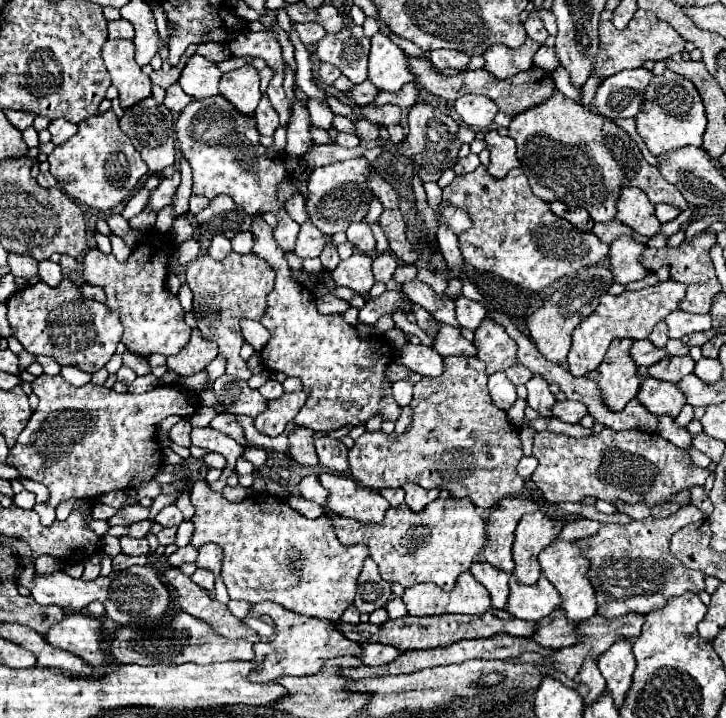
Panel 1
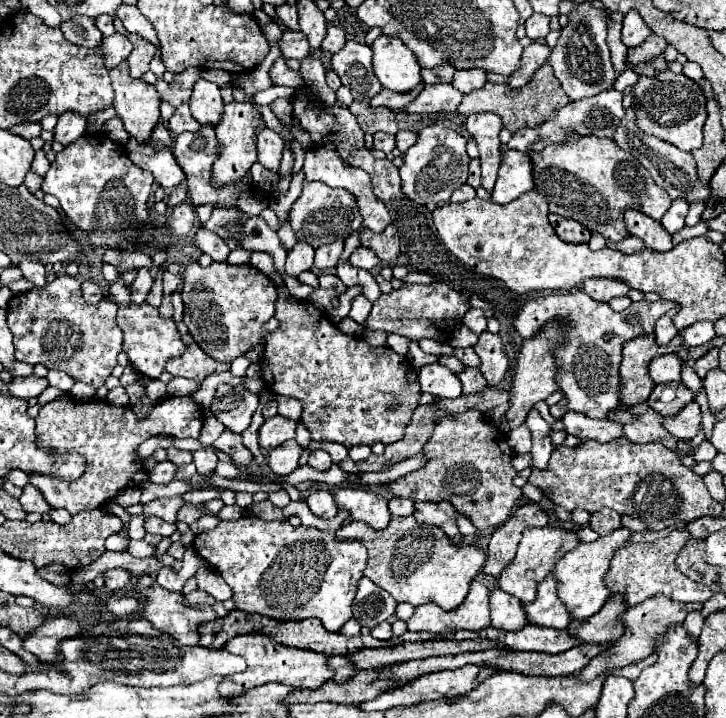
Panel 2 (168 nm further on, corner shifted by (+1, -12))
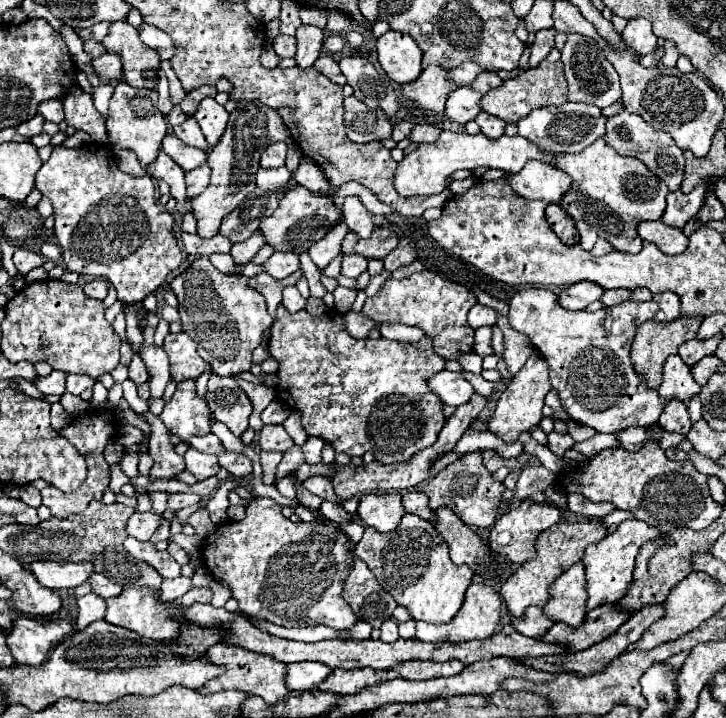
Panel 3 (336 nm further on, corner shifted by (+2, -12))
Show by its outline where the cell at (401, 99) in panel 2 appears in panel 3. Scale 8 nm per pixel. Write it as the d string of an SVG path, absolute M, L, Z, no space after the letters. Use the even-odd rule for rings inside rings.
M441 66L425 68L415 82L403 86L403 96L423 108L441 114L445 110L445 100L449 92L453 92L453 88L459 88L459 84L453 84L453 80L449 80L449 70L451 68Z

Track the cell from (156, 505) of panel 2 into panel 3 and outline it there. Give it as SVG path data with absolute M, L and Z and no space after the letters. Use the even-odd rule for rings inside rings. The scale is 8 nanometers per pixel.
M171 494L167 506L169 506L173 512L179 512L181 508L193 506L193 504L197 504L197 502L201 502L201 496L197 496L197 494Z

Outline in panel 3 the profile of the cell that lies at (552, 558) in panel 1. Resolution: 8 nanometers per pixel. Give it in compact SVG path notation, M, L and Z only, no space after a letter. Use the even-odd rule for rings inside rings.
M627 520L619 524L619 528L613 534L607 534L599 544L591 544L585 548L583 564L587 568L587 610L593 610L601 604L613 604L621 600L621 592L633 584L633 570L635 570L635 558L639 554L639 548L655 538L663 536L657 526L647 526L643 520Z

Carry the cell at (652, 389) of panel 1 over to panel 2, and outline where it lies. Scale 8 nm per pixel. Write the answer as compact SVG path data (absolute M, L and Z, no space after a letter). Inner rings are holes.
M692 400L678 416L662 416L662 424L674 438L694 438L702 424L700 406Z

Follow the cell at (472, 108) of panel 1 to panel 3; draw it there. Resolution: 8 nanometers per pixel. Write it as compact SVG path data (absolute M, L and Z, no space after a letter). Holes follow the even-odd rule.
M481 112L481 114L475 118L475 122L479 124L481 132L483 132L485 136L493 138L493 140L499 138L499 136L503 134L505 126L507 126L507 122L503 122L501 118L497 118L497 116L493 116L493 114L487 114L487 112Z

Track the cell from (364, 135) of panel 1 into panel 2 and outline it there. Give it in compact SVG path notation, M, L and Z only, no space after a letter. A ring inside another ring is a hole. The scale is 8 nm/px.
M376 132L374 134L374 150L382 150L384 154L390 154L394 150L394 136L384 134L384 132Z

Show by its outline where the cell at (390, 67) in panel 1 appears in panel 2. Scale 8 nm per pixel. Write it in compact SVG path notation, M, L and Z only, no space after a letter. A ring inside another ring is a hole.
M378 36L372 44L372 52L374 74L384 88L406 94L418 88L418 84L422 84L420 66L400 38Z

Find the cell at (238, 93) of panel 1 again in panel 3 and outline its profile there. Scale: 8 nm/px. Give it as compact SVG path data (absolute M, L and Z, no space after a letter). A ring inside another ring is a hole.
M255 102L237 104L237 108L231 112L225 134L221 136L219 144L207 158L211 164L211 182L199 196L191 200L191 208L197 218L197 234L201 238L215 236L223 216L229 214L255 188L255 174L259 168L261 152L273 142L293 142L281 116L265 104L261 102L257 104Z

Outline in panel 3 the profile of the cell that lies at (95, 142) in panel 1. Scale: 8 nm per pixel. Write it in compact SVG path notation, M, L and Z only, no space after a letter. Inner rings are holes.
M85 144L71 150L55 146L51 158L37 172L37 190L53 204L55 236L67 270L107 278L115 286L121 302L131 304L143 300L181 266L181 248L173 236L175 220L163 206L155 204L151 178L133 178L121 172L109 144Z

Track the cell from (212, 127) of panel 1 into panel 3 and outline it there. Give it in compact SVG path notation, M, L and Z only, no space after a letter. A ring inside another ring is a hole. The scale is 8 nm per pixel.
M167 134L163 138L163 150L167 152L167 156L171 156L183 170L193 170L199 164L203 164L207 160L207 154L199 148L187 146L183 144L175 134Z

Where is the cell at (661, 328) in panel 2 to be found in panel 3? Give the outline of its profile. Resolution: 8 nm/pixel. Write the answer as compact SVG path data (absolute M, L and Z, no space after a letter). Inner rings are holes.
M663 292L663 294L655 294L653 300L659 304L659 310L655 314L655 320L657 322L671 322L679 316L679 308L681 308L681 302L679 302L679 296L673 294L673 292Z

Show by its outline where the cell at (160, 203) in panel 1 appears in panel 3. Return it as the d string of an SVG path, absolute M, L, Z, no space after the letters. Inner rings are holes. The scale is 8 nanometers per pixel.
M209 162L197 166L195 170L189 170L185 172L185 182L187 182L187 196L189 198L195 198L197 192L203 192L207 188L207 182L209 182L209 176L211 176L211 168L209 168Z

